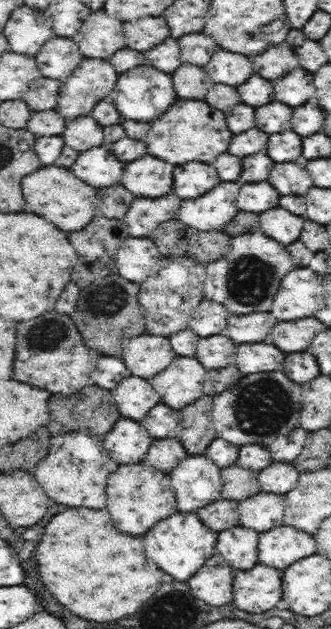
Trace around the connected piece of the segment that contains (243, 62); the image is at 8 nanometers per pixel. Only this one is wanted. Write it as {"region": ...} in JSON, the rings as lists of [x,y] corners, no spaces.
{"region":[[[220,49],[212,55],[212,61],[204,65],[204,69],[216,83],[242,85],[252,75],[252,61],[240,53]]]}

